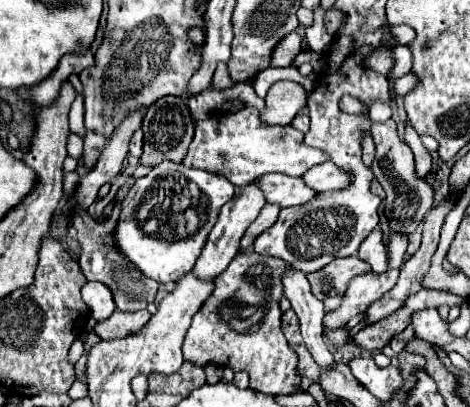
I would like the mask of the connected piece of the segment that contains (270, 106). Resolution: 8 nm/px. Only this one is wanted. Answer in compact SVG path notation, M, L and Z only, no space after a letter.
M277 81L265 97L261 121L273 125L287 125L301 109L307 107L309 93L295 81Z

